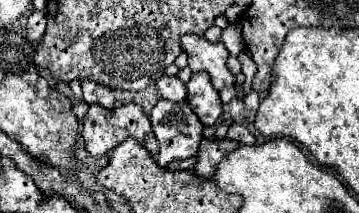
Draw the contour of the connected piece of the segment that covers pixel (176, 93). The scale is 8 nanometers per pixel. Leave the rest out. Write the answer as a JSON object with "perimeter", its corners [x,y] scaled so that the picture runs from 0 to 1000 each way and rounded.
{"perimeter":[[[448,357],[432,385],[432,413],[437,413],[443,460],[476,469],[476,479],[504,479],[521,451],[521,413],[493,357]]]}

